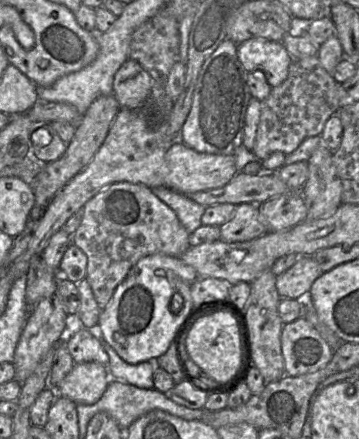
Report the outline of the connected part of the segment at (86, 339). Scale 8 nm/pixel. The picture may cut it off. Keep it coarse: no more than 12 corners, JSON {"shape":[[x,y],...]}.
{"shape":[[69,330],[63,342],[75,362],[109,364],[97,330]]}

